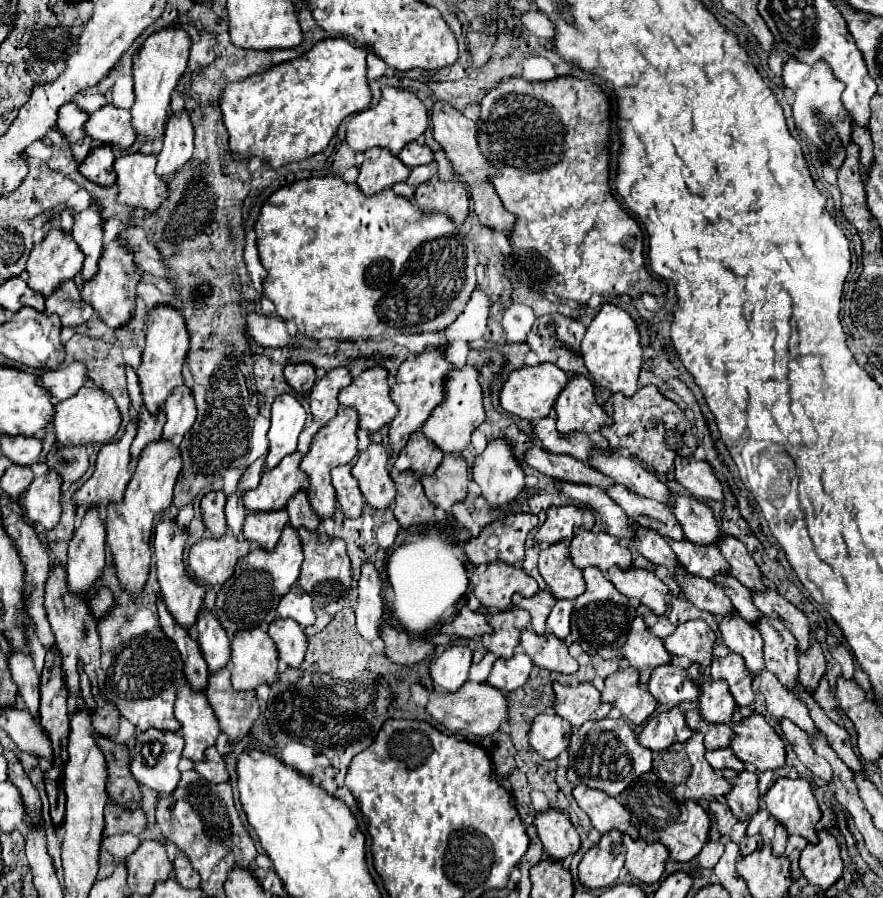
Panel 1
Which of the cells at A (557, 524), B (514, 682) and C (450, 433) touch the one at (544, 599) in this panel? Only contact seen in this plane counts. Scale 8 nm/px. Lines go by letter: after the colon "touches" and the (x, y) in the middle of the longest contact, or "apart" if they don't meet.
A: apart
B: apart
C: apart

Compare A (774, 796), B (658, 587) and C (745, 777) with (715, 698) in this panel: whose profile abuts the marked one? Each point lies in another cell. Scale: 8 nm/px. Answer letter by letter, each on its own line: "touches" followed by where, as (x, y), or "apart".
A: apart
B: apart
C: apart

